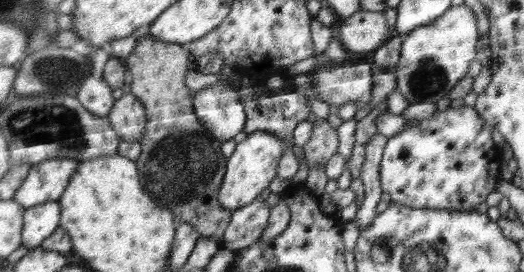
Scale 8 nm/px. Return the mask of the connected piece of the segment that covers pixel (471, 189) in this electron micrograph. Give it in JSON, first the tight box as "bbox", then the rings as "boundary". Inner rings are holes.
{"bbox":[380,106,501,210],"boundary":[[[462,106],[459,109],[450,108],[446,112],[439,111],[437,109],[436,114],[432,115],[430,119],[417,119],[414,126],[409,125],[407,122],[404,125],[402,131],[398,131],[398,135],[390,137],[387,139],[386,147],[383,151],[383,156],[381,157],[380,163],[380,187],[384,192],[390,195],[392,202],[406,205],[414,209],[447,209],[447,210],[476,210],[478,205],[485,201],[486,196],[497,187],[497,182],[500,178],[500,165],[501,158],[500,155],[496,155],[494,151],[494,145],[492,145],[492,133],[490,133],[490,128],[488,124],[478,115],[477,111],[473,107]]]}

